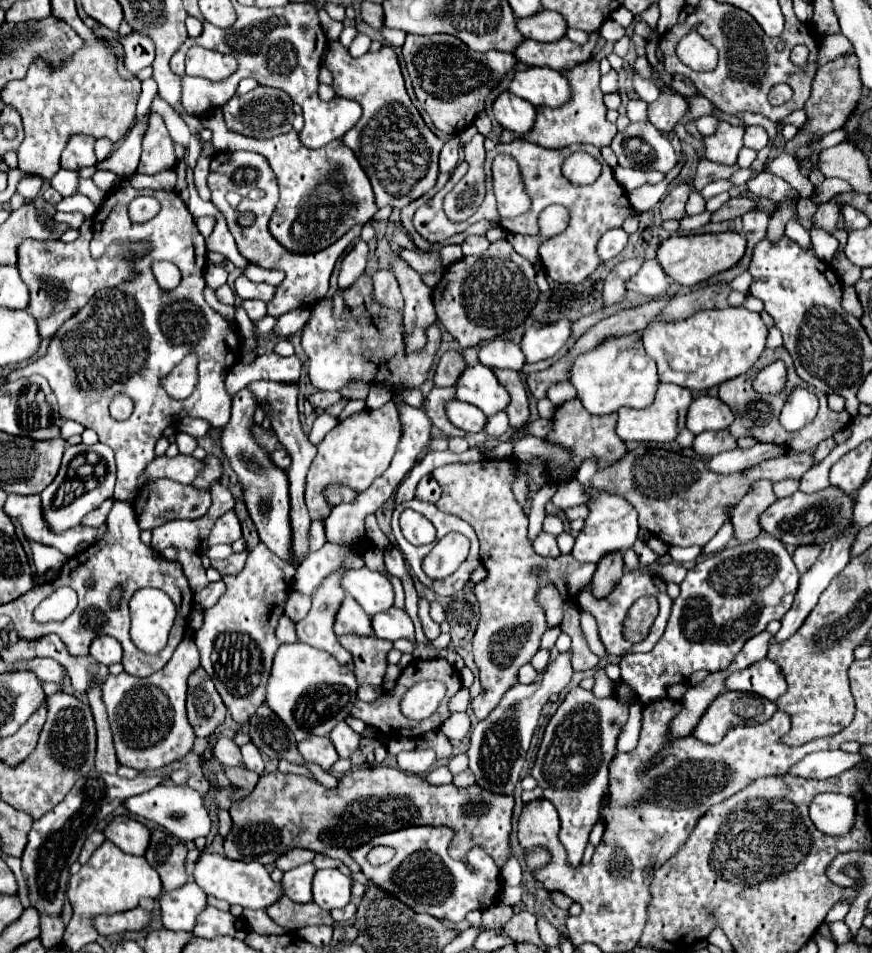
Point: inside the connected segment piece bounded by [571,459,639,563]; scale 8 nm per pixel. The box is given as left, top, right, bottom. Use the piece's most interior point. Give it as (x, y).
(611, 525)

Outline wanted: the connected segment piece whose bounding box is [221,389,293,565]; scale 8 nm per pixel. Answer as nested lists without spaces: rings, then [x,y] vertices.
[[[241,389],[233,397],[231,421],[223,429],[221,445],[223,445],[223,453],[229,457],[231,467],[243,485],[243,499],[247,503],[249,515],[259,531],[261,543],[265,543],[277,557],[281,557],[283,561],[293,565],[293,549],[291,549],[293,535],[291,535],[291,525],[289,525],[289,489],[287,489],[289,483],[287,483],[285,471],[281,471],[269,463],[267,451],[261,449],[251,435],[255,407],[257,407],[255,397],[247,389]]]

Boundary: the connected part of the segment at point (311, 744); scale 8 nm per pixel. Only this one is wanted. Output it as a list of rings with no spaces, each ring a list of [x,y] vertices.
[[[309,735],[309,739],[303,739],[299,745],[299,753],[303,755],[305,761],[317,763],[323,769],[331,769],[331,765],[339,759],[333,743],[329,741],[329,737],[317,737],[317,735]]]

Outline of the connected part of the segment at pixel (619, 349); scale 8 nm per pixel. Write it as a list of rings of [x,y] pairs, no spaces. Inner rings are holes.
[[[629,333],[617,339],[605,339],[595,349],[577,355],[569,367],[569,383],[577,389],[577,399],[581,399],[589,413],[607,415],[621,407],[647,407],[655,397],[659,379],[655,361],[645,353],[641,337]]]

